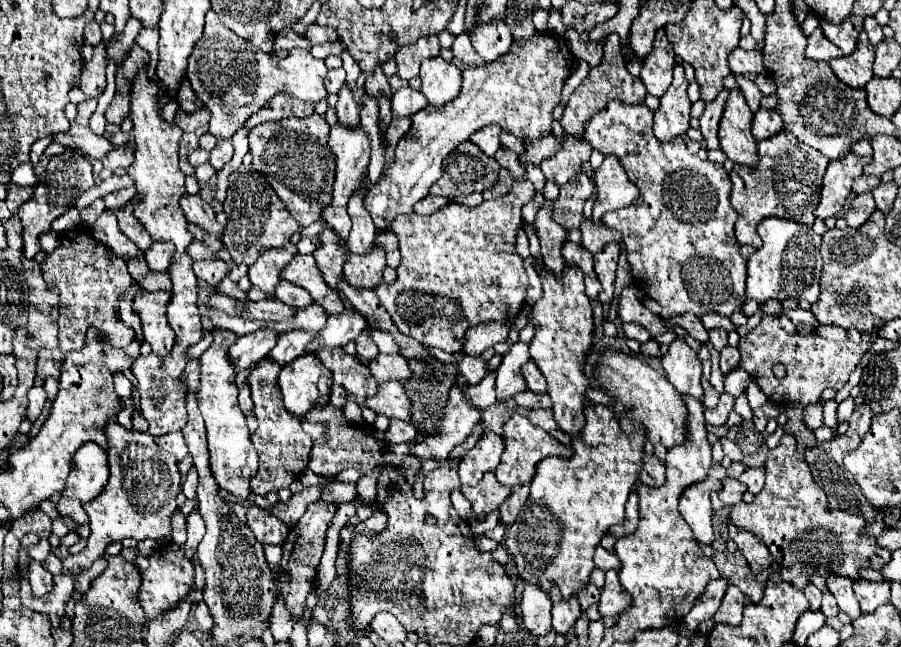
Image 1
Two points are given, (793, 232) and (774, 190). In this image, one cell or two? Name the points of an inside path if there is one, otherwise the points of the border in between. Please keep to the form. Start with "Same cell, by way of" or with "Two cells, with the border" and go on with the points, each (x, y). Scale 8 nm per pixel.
Two cells, with the border (755, 249), (761, 248), (761, 238), (757, 227), (762, 220), (783, 218), (787, 221), (799, 222), (800, 224), (812, 227)

